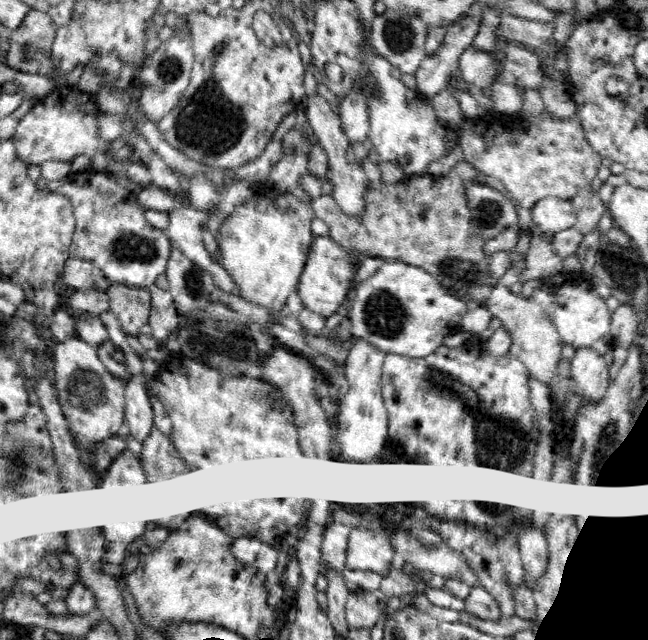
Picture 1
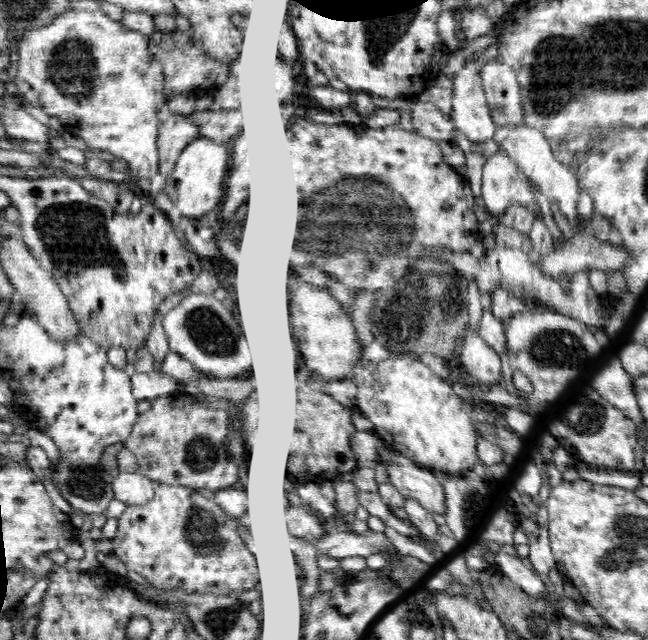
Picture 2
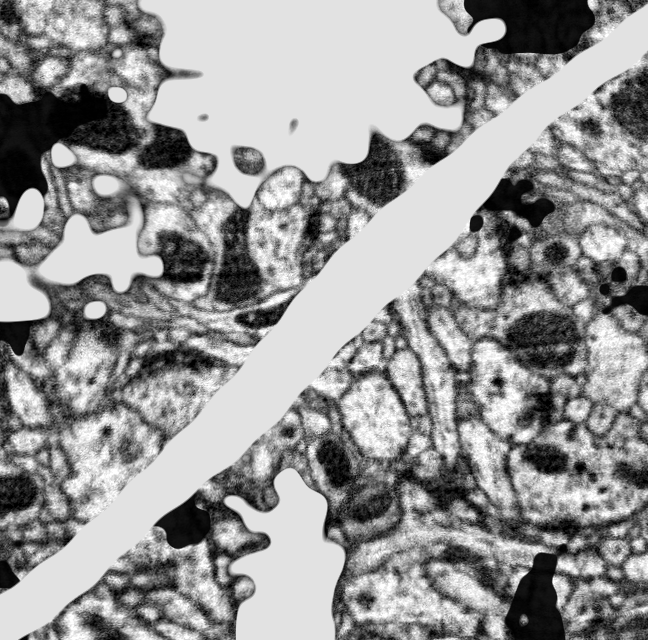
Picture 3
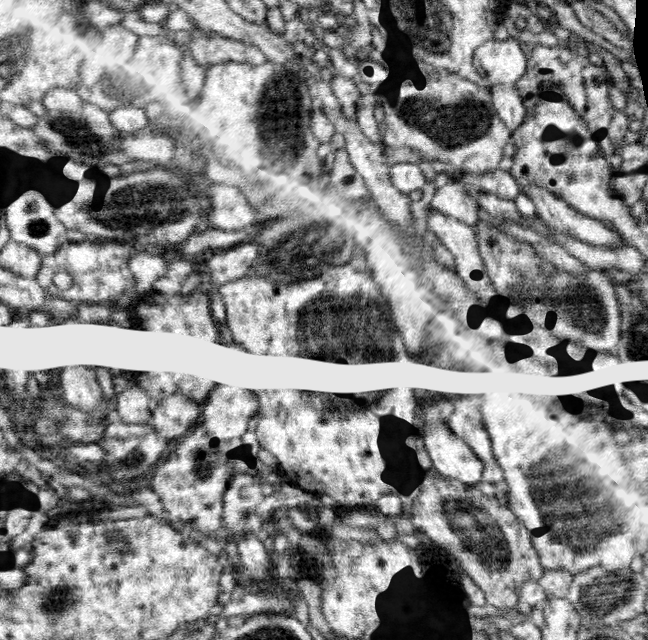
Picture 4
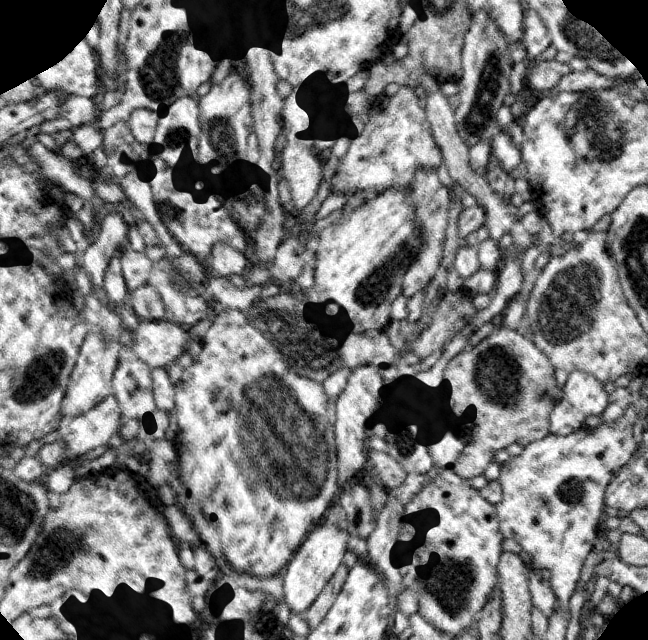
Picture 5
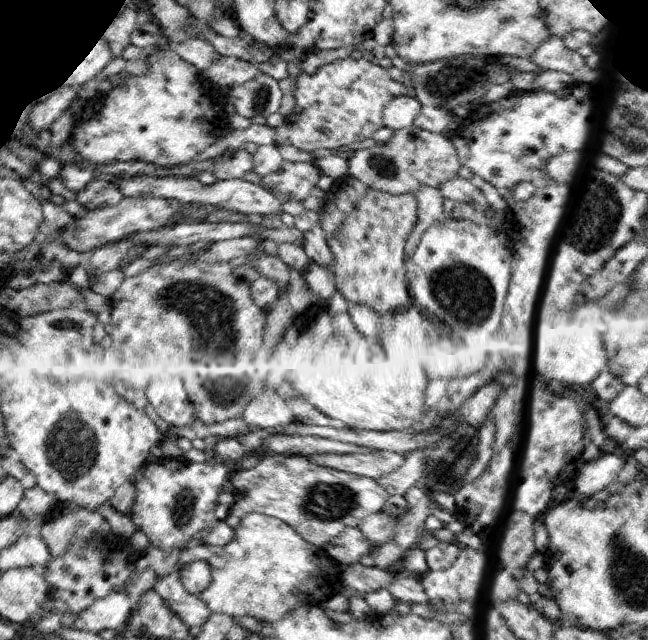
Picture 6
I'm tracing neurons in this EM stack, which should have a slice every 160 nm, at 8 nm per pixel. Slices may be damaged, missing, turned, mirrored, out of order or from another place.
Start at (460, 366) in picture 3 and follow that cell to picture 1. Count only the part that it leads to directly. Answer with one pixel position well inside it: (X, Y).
(348, 177)

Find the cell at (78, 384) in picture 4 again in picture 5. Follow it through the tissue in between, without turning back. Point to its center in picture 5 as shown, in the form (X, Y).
(112, 231)

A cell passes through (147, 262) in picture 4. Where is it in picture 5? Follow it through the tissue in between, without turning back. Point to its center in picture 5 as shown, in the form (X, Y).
(227, 261)

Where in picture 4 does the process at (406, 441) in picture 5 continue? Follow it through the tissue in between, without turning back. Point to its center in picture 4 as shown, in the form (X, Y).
(460, 238)

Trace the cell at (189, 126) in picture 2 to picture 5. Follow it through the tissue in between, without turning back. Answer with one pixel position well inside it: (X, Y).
(316, 614)

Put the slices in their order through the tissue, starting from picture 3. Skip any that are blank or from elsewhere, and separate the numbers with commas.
3, 1, 6, 2, 5, 4

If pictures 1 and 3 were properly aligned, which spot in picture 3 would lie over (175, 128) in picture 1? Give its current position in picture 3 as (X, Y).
(219, 296)

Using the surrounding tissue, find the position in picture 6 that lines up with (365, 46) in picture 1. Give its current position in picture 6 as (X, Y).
(214, 190)

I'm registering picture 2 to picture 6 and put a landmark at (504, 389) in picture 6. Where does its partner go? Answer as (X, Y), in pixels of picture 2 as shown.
(339, 256)

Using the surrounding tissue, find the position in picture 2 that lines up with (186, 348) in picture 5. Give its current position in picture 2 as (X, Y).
(474, 220)

